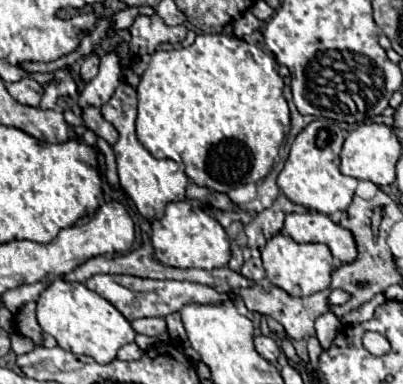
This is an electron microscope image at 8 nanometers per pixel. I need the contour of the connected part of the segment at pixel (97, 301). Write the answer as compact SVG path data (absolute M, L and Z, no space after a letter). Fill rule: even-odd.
M55 278L49 290L37 300L37 320L43 332L53 336L63 350L91 356L99 364L111 364L117 360L119 348L131 344L135 338L131 322L111 302L79 282L65 282L61 278Z

